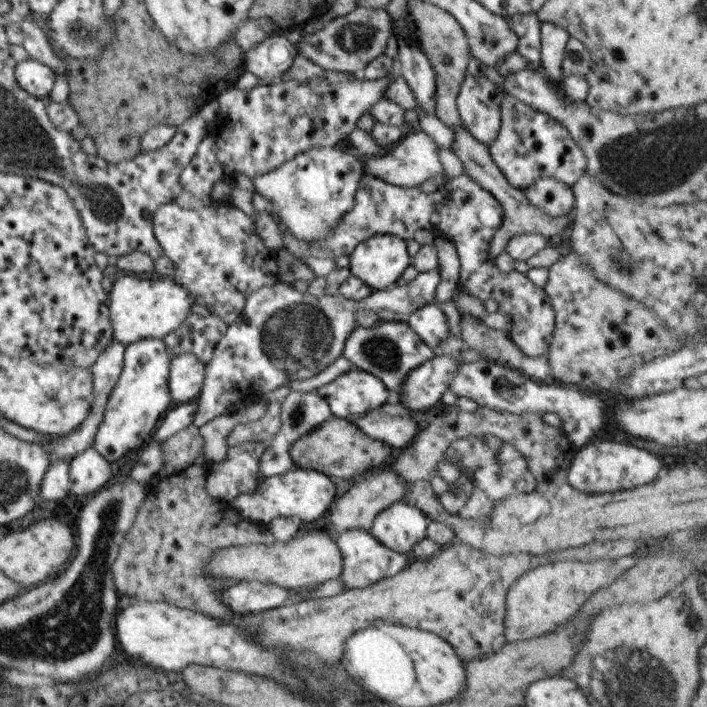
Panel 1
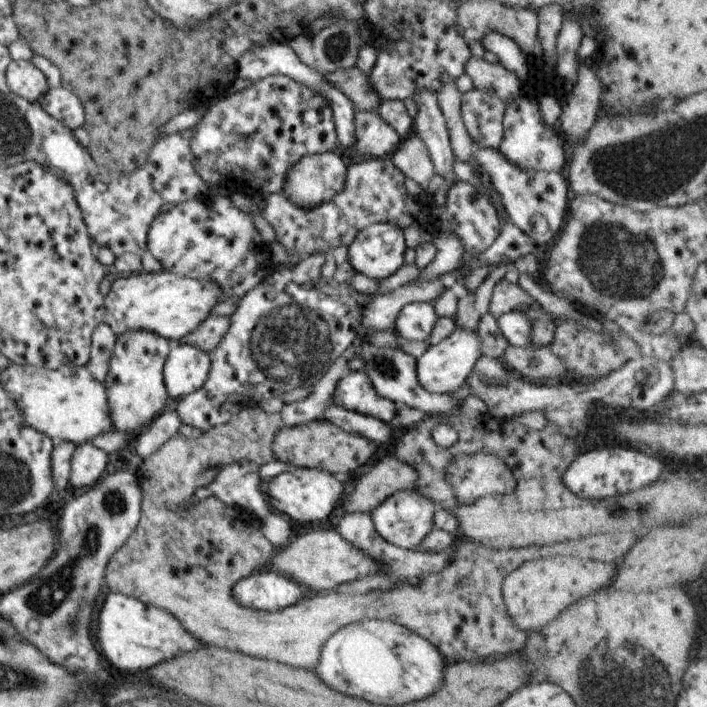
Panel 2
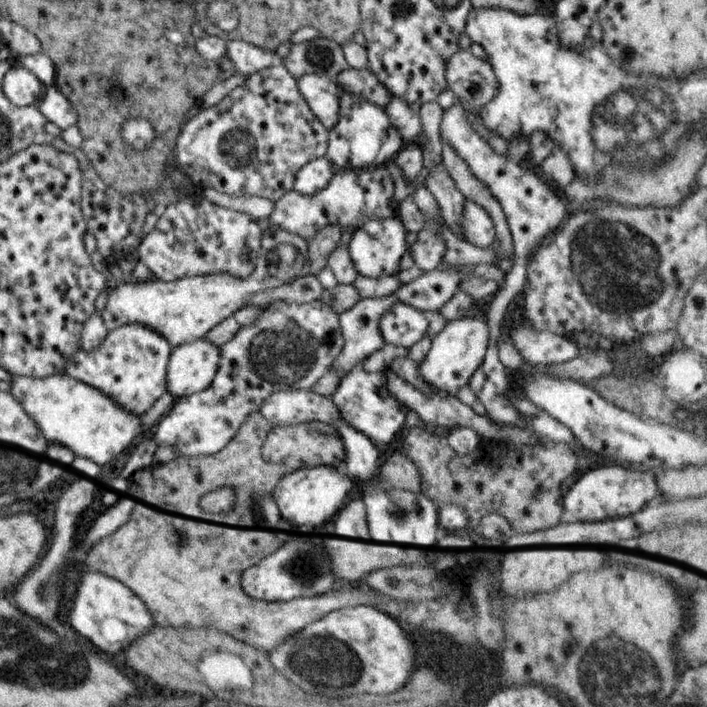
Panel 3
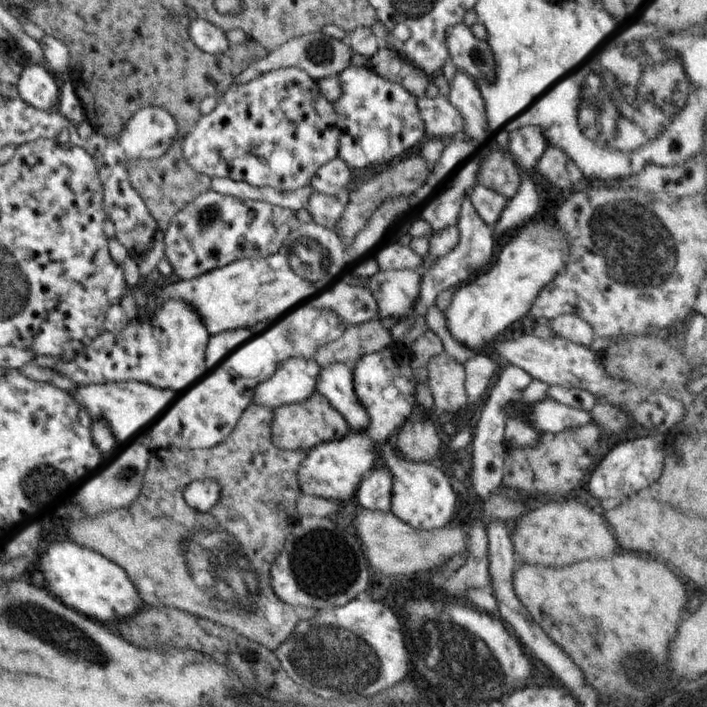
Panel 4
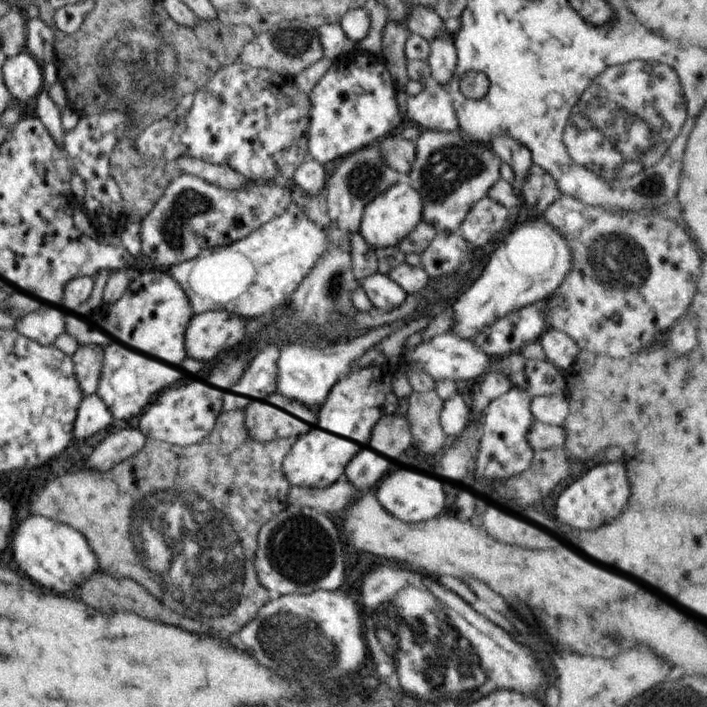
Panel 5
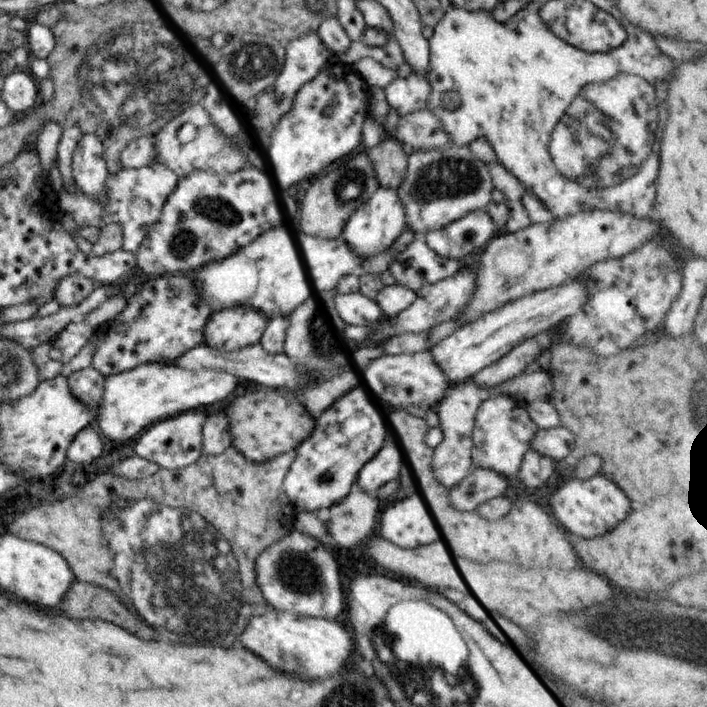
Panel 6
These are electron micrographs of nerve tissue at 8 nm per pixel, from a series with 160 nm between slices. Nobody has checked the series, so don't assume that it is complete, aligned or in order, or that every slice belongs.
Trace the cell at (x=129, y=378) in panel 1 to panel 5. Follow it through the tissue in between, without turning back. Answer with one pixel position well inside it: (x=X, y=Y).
(x=148, y=325)

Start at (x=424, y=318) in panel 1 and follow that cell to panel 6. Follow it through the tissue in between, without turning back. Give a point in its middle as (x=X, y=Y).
(x=356, y=310)

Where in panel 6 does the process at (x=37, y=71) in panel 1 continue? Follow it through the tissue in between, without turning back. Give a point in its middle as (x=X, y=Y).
(x=21, y=93)

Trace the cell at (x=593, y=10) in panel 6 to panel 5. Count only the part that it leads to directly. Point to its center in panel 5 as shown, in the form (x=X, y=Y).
(x=596, y=10)

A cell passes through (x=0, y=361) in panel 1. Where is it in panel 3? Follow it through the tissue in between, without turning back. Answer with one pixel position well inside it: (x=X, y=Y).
(x=69, y=414)

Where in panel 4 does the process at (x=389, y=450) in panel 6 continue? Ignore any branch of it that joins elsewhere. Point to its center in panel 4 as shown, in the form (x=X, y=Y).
(x=375, y=492)

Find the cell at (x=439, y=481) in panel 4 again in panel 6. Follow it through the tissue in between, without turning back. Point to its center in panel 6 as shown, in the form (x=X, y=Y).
(x=415, y=521)

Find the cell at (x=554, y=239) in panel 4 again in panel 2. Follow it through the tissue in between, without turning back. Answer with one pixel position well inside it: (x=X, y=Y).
(x=441, y=370)

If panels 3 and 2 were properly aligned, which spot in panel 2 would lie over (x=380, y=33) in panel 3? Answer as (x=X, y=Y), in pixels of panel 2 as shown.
(x=380, y=30)

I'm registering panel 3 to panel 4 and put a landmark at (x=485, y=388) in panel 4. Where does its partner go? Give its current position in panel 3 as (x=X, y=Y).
(x=467, y=414)

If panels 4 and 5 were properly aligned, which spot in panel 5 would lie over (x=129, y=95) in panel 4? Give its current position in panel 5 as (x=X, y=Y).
(x=116, y=78)

